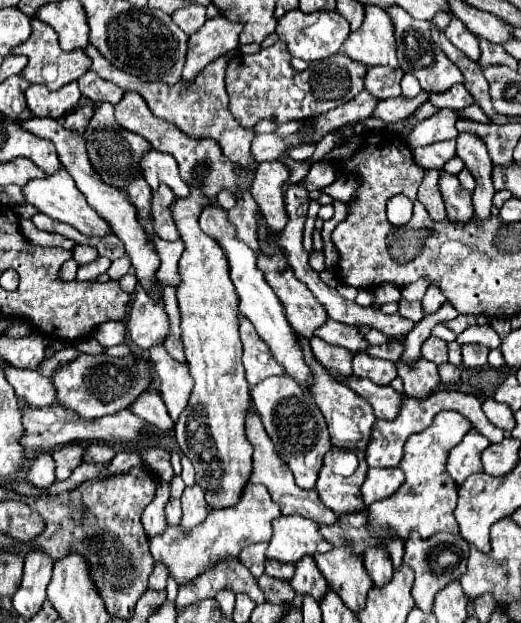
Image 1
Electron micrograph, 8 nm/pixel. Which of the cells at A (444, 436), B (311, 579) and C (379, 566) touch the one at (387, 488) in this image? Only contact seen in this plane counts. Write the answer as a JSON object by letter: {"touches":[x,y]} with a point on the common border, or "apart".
{"A":{"touches":[395,492]},"B":"apart","C":"apart"}

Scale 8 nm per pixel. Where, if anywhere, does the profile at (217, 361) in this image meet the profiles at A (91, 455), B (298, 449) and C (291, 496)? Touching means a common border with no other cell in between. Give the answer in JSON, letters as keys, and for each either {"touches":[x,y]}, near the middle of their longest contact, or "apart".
{"A":"apart","B":{"touches":[250,397]},"C":{"touches":[249,443]}}

